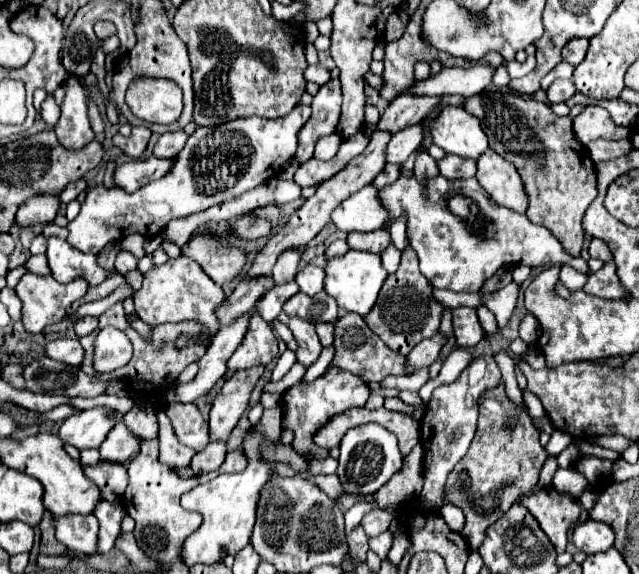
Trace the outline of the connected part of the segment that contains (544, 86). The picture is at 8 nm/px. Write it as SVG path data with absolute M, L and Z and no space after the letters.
M562 61L560 65L556 65L544 79L541 80L541 89L546 91L550 85L552 85L552 81L554 79L570 79L574 72L575 67L570 65L570 63L566 63L566 61Z

